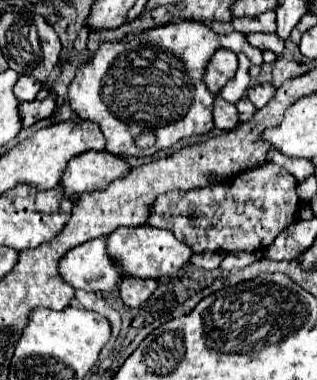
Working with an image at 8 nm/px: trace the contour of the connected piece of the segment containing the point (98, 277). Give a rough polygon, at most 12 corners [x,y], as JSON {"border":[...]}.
{"border":[[106,237],[70,249],[58,269],[84,291],[112,291],[124,275]]}

